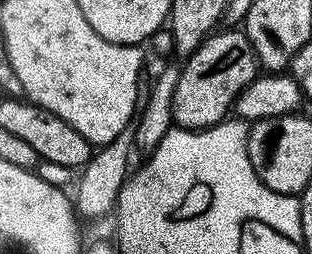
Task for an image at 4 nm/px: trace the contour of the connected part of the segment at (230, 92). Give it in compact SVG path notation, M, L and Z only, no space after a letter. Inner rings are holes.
M243 30L220 31L207 35L192 56L183 61L173 96L172 123L175 127L200 132L229 119L238 94L242 94L258 75L258 61L248 35Z

